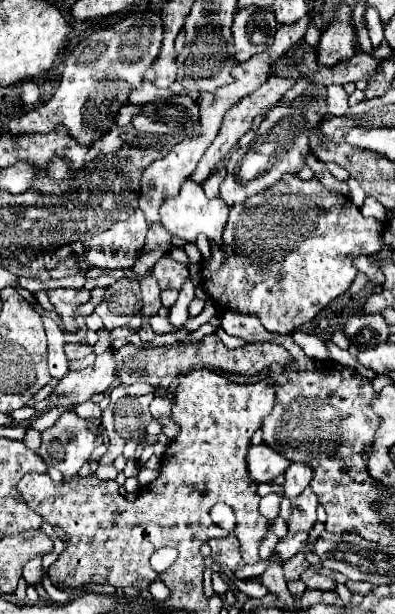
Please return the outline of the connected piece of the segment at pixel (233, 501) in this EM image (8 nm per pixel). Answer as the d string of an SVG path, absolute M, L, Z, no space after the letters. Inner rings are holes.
M207 368L181 376L173 396L173 420L181 430L163 454L157 480L143 486L133 502L127 502L119 494L115 480L87 476L55 484L47 474L25 474L17 484L23 502L53 528L63 530L67 538L65 550L49 568L51 582L57 588L85 584L139 586L141 598L153 598L149 584L155 580L163 580L169 590L189 590L189 584L203 582L199 546L209 538L231 534L209 516L209 510L217 502L233 508L237 518L233 534L240 541L243 560L245 564L257 564L261 560L259 546L271 532L271 522L257 510L257 484L249 484L249 476L245 476L245 452L253 432L261 426L261 418L273 410L273 404L275 392L267 380L235 384ZM161 546L179 548L179 558L163 574L155 572L149 564L151 554Z

